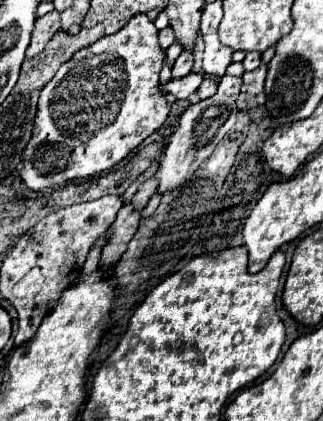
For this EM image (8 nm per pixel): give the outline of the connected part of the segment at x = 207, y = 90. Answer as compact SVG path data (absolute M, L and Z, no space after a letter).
M204 77L202 85L200 85L198 91L196 91L196 97L198 97L198 99L208 99L208 97L212 97L212 95L216 93L216 89L218 89L218 83L212 81L210 77Z

